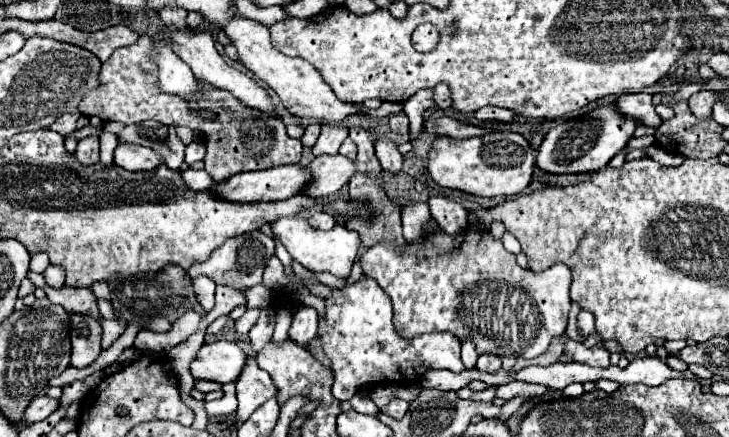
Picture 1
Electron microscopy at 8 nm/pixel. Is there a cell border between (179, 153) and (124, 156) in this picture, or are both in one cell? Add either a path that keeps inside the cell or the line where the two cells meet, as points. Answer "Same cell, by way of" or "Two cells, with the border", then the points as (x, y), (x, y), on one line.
Two cells, with the border (119, 144), (131, 144), (138, 146), (142, 145), (143, 147), (150, 147), (151, 149), (158, 151), (162, 155), (164, 164)

